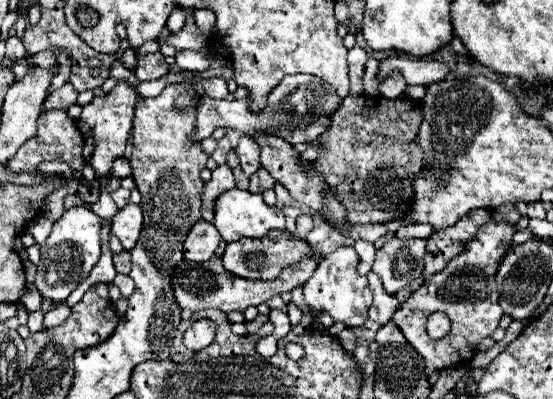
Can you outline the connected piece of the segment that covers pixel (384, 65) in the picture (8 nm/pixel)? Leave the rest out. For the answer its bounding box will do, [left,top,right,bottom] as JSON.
[378,56,450,86]

